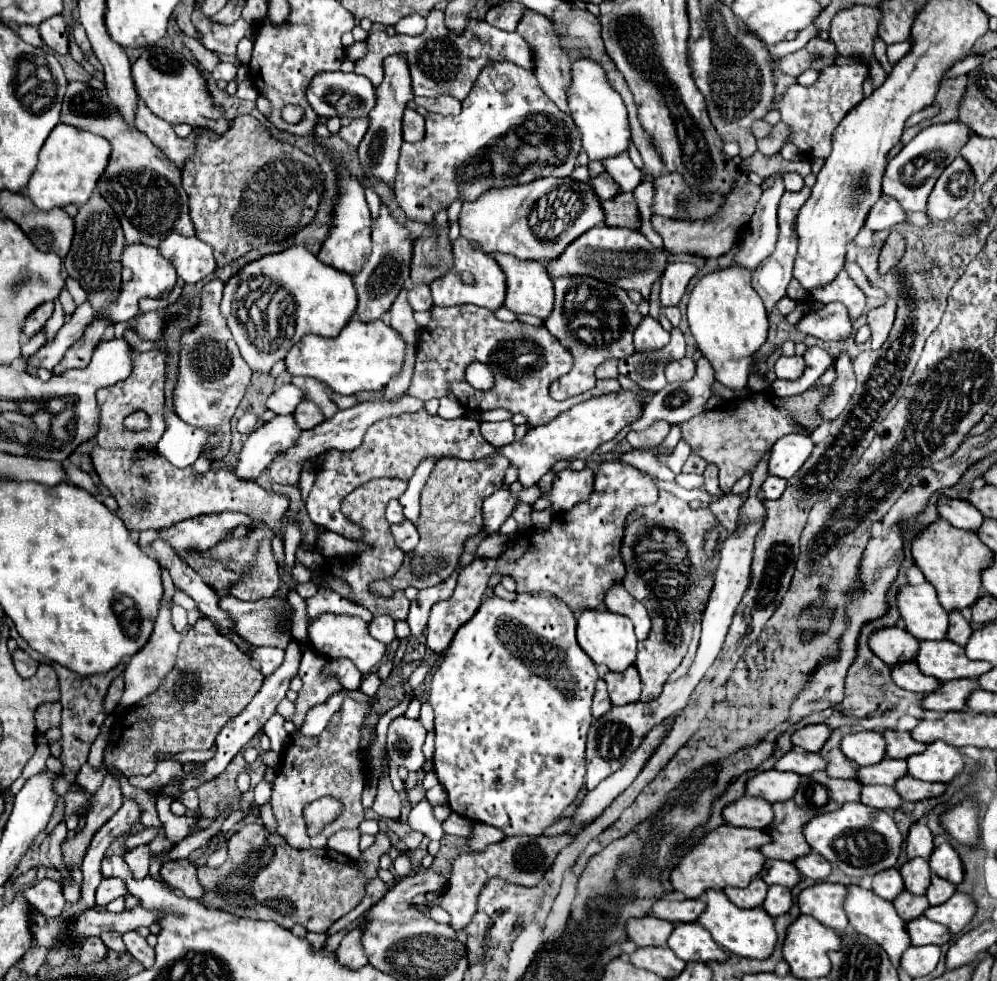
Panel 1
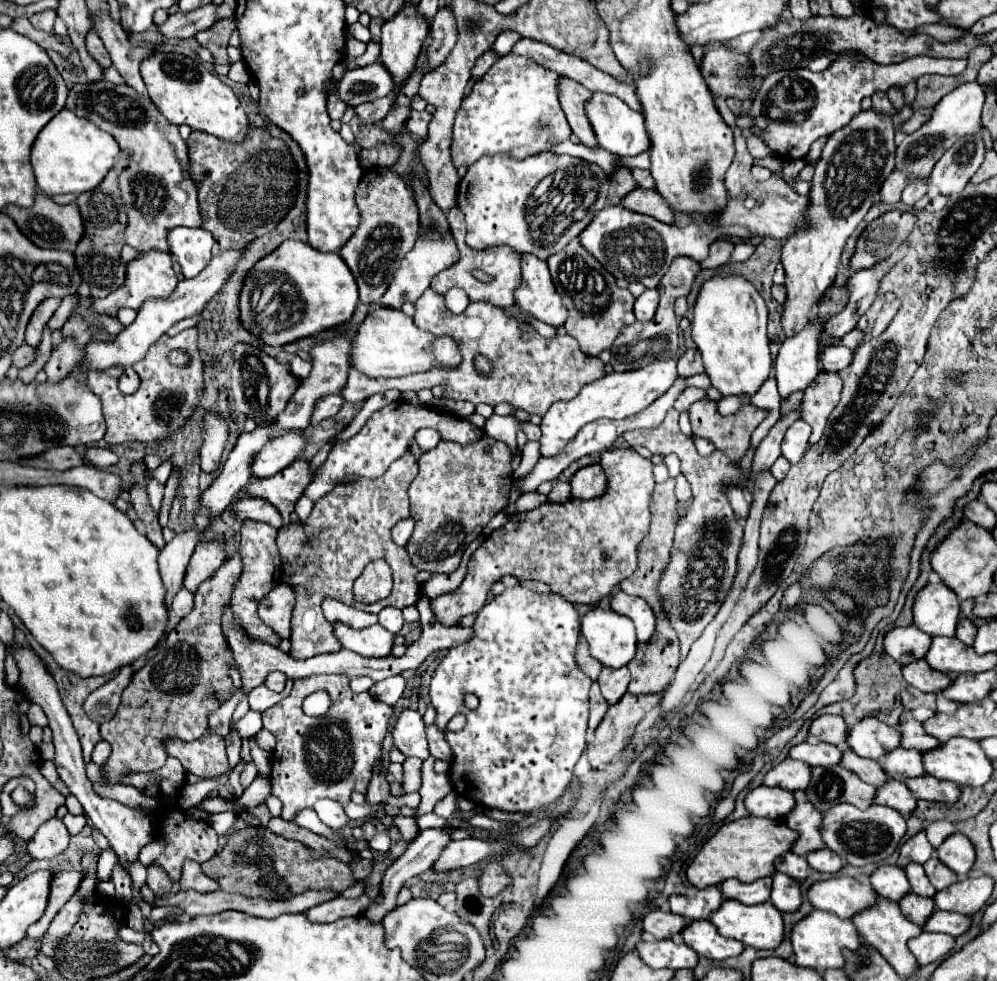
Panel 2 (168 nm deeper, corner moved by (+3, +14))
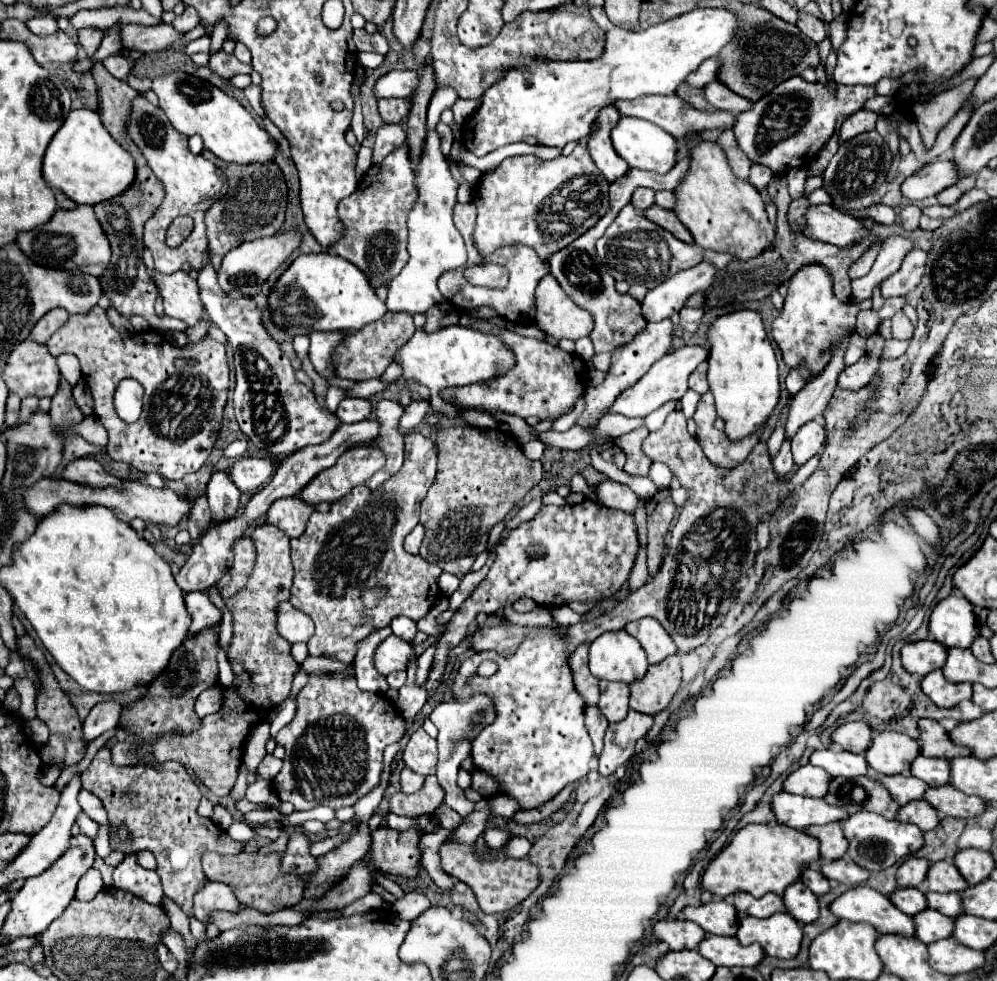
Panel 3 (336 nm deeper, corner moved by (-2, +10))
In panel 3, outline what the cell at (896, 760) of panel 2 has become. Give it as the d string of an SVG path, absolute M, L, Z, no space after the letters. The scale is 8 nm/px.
M920 756L916 758L916 762L912 762L910 772L916 778L924 780L928 786L944 786L950 782L950 762L948 760Z

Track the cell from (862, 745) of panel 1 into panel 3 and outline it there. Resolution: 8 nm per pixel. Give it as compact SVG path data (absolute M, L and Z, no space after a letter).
M878 732L872 746L866 750L870 768L878 774L894 776L910 770L914 758L920 756L920 744L914 738L892 732Z

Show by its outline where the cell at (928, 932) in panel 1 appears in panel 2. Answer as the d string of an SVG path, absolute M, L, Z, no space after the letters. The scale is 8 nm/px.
M935 910L927 918L923 930L925 932L943 932L943 934L949 934L949 936L955 938L955 936L963 934L969 928L969 924L971 924L971 920L967 916L959 916L955 912L939 912L939 910Z

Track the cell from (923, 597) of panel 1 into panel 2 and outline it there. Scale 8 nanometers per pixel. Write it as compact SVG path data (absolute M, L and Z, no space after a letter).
M943 582L925 584L913 602L913 624L929 636L953 636L959 600Z

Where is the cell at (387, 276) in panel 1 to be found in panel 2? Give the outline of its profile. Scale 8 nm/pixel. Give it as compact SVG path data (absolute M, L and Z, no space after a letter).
M383 166L369 168L363 174L355 198L361 210L361 224L339 250L339 256L347 262L357 280L359 300L363 304L377 304L401 266L401 260L419 238L419 212L411 190L407 190L399 174Z

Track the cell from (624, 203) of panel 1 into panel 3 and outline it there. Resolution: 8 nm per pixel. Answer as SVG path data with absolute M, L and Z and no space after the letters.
M652 206L652 210L644 210L644 216L646 216L648 220L656 222L658 226L662 226L664 230L668 230L668 232L670 232L672 236L676 236L678 240L682 240L682 242L686 242L686 244L694 242L692 234L690 234L688 228L676 218L674 212L664 210L664 208L660 208L660 206Z

